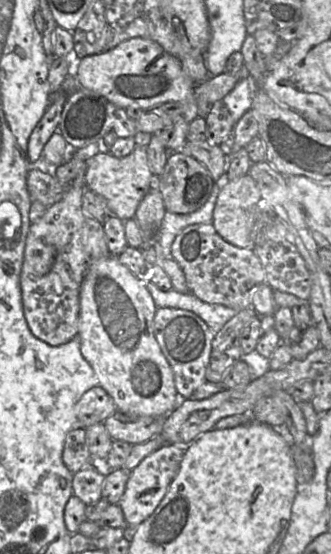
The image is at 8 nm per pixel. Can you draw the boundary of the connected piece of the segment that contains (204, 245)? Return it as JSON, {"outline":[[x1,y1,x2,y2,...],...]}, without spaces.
{"outline":[[213,224,192,225,178,235,172,245,172,258,185,274,188,291,211,304,236,310,251,307,253,287,265,282,264,270,255,251,227,242]]}

